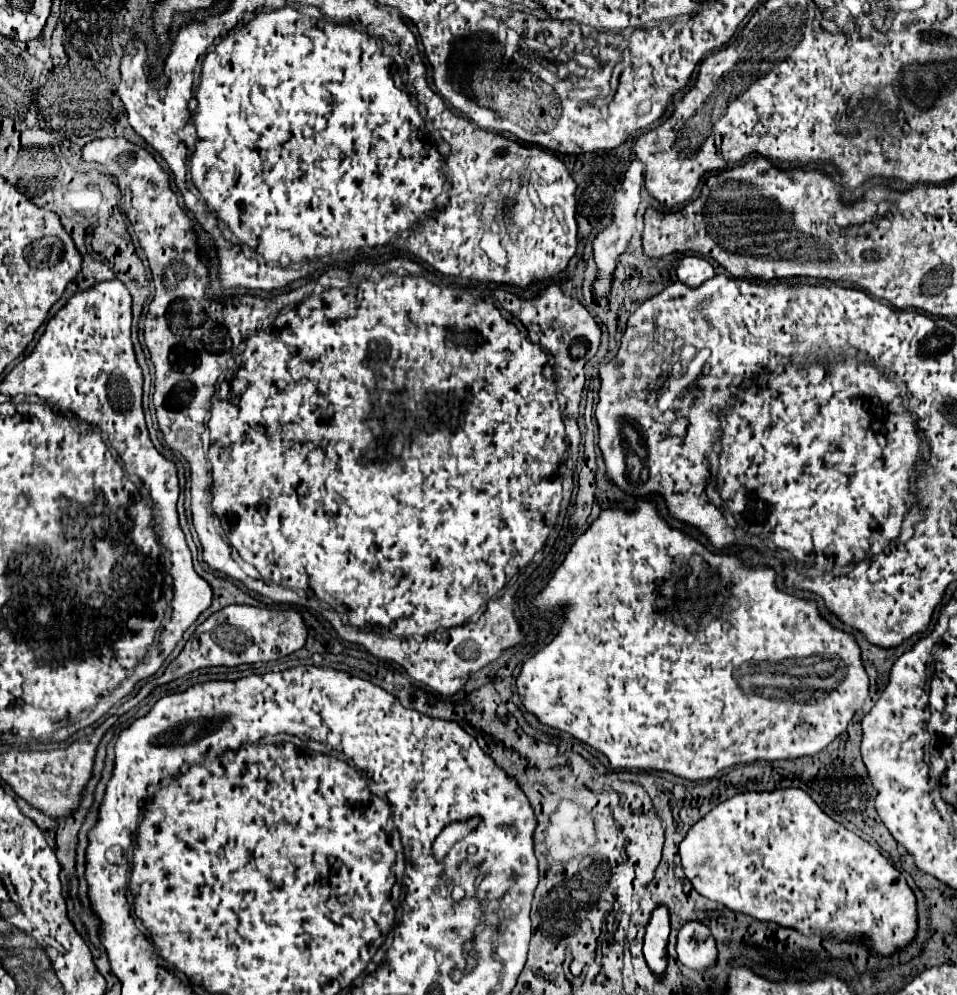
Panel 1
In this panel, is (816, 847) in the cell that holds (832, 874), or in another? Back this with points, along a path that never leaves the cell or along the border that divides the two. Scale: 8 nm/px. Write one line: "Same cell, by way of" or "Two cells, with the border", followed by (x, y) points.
Same cell, by way of (825, 860)

